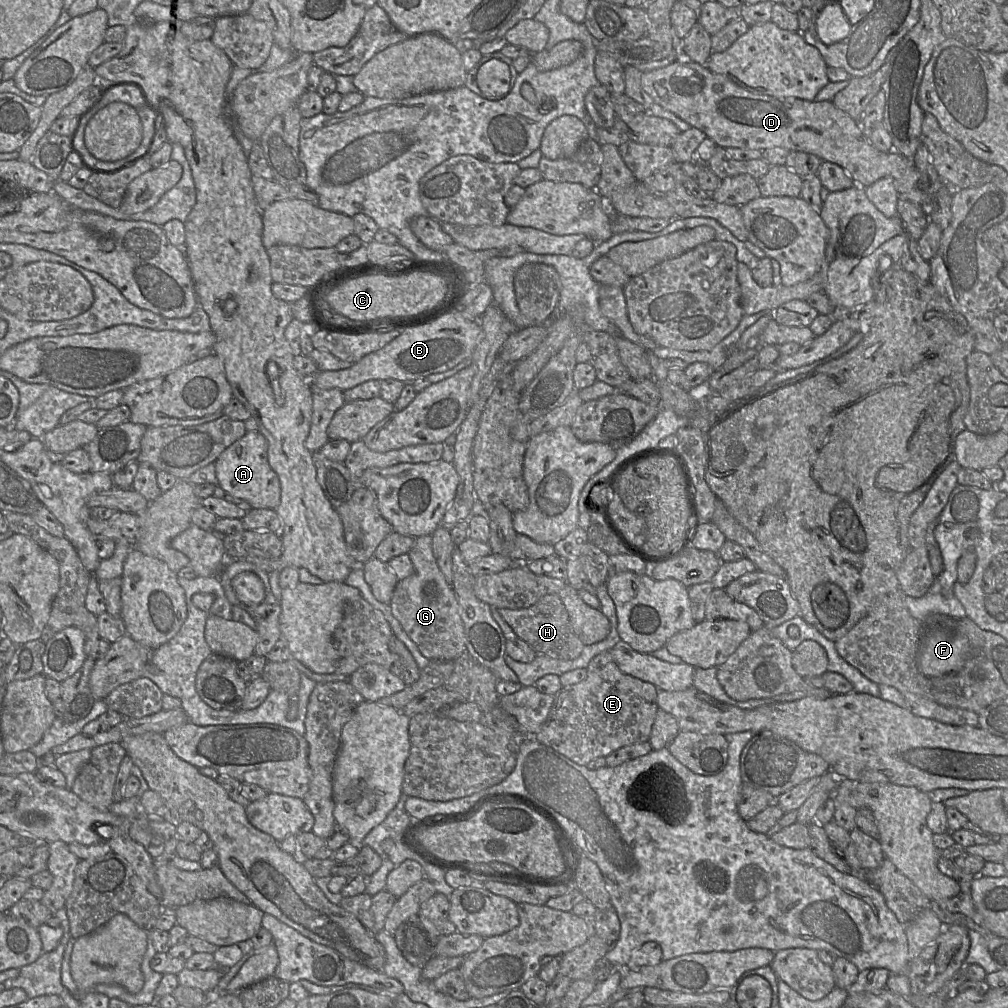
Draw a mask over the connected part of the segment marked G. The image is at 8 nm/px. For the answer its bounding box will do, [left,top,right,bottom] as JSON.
[389,535,468,661]

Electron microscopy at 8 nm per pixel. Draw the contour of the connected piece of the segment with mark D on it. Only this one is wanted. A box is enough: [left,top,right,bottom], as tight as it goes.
[641,57,928,210]

